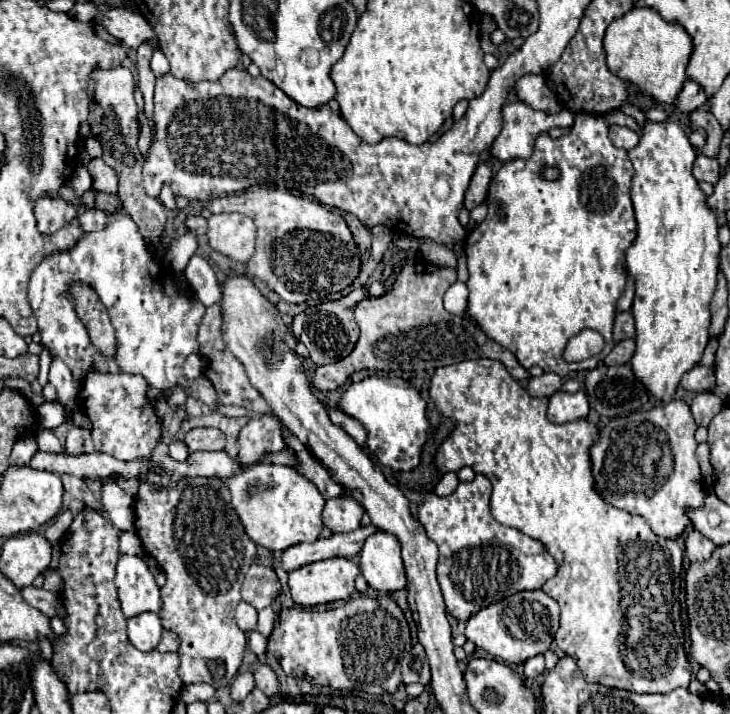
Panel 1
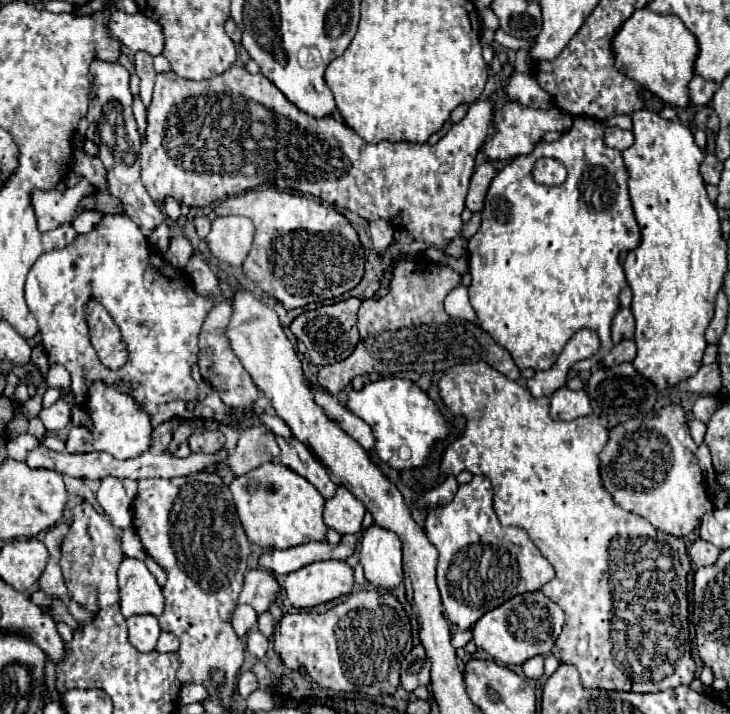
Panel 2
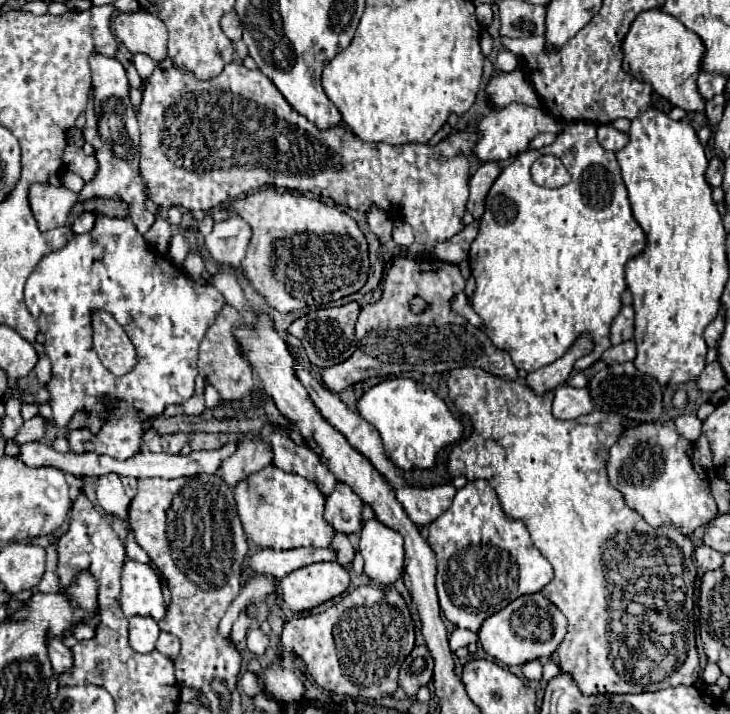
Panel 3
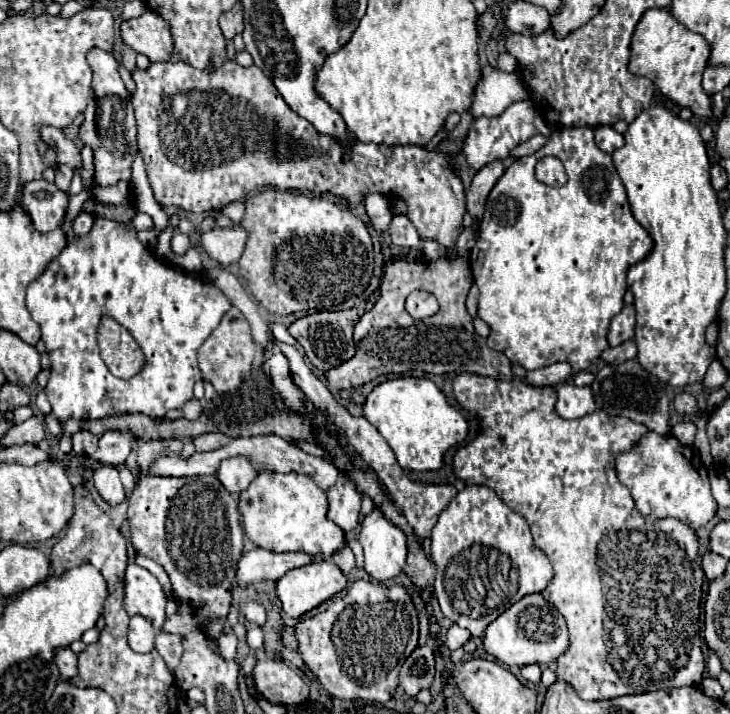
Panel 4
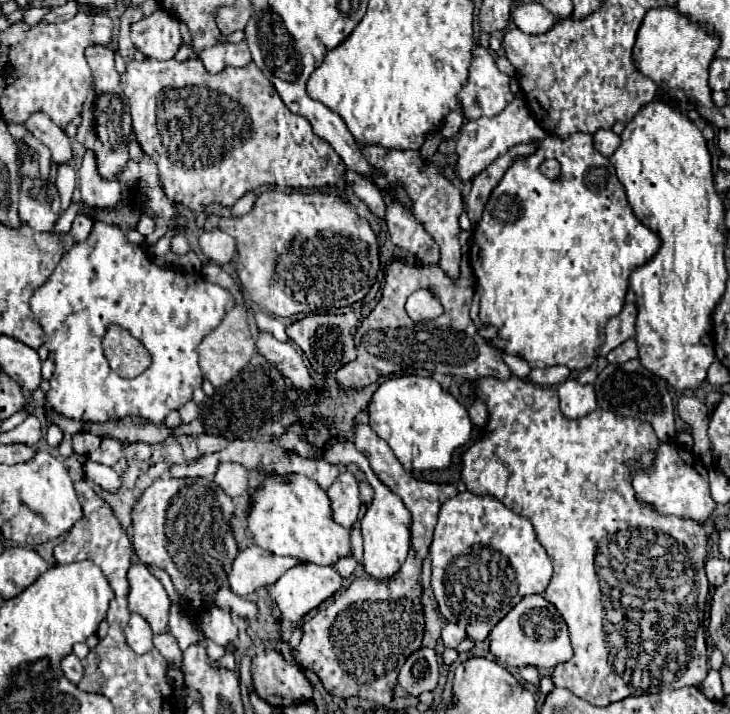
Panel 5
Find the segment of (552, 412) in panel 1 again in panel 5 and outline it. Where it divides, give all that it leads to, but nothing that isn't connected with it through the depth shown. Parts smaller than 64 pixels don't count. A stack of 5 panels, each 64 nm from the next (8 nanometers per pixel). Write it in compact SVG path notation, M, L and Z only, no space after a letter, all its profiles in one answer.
M568 378L558 384L560 410L566 418L582 418L596 408L596 392L592 384L580 384L576 378Z

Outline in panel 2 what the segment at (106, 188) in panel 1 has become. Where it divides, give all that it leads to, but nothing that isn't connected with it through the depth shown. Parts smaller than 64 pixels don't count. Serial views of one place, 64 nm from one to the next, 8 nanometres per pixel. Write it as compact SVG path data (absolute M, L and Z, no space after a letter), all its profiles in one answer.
M74 150L72 158L76 158L76 166L72 170L78 176L84 176L94 188L104 188L104 164L98 156L86 156L82 150Z

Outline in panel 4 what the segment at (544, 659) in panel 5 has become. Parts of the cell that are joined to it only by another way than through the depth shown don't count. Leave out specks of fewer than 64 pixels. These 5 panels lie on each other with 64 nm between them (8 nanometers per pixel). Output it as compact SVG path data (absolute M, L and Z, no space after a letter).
M528 594L520 602L512 604L504 614L500 614L500 618L496 618L496 622L488 626L482 640L484 650L492 654L496 660L504 662L506 666L538 664L542 668L548 668L554 660L566 654L570 646L566 620L540 594Z

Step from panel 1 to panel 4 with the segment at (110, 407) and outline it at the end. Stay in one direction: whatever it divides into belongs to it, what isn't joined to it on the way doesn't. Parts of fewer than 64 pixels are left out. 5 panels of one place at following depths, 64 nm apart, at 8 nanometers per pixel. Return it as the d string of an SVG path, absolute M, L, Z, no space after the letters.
M118 430L104 432L100 436L98 450L92 454L92 458L102 464L118 466L128 458L128 454L132 450L132 442L134 442L134 438L130 432L118 432Z

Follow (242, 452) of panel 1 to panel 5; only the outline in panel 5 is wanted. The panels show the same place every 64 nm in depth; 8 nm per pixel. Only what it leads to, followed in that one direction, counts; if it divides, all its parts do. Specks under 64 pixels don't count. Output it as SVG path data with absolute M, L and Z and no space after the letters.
M220 464L214 474L214 484L232 500L248 494L248 470L240 464Z

